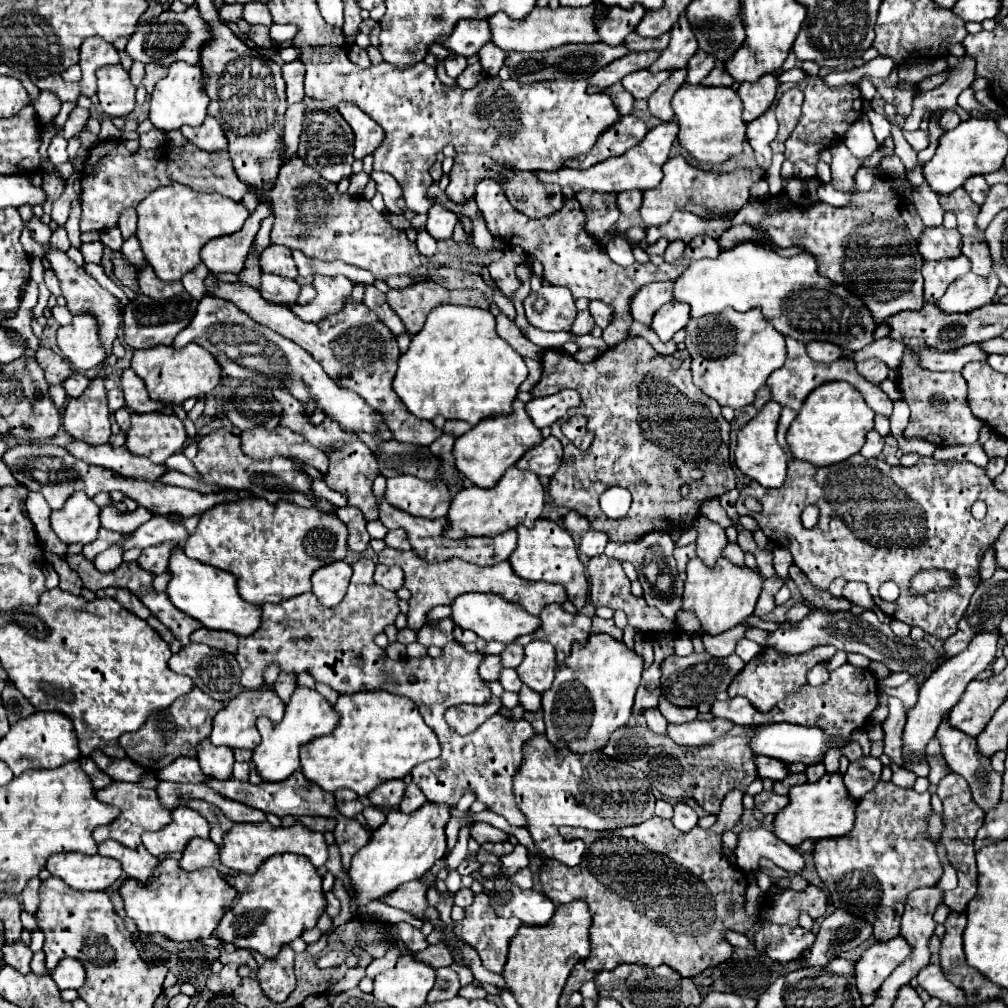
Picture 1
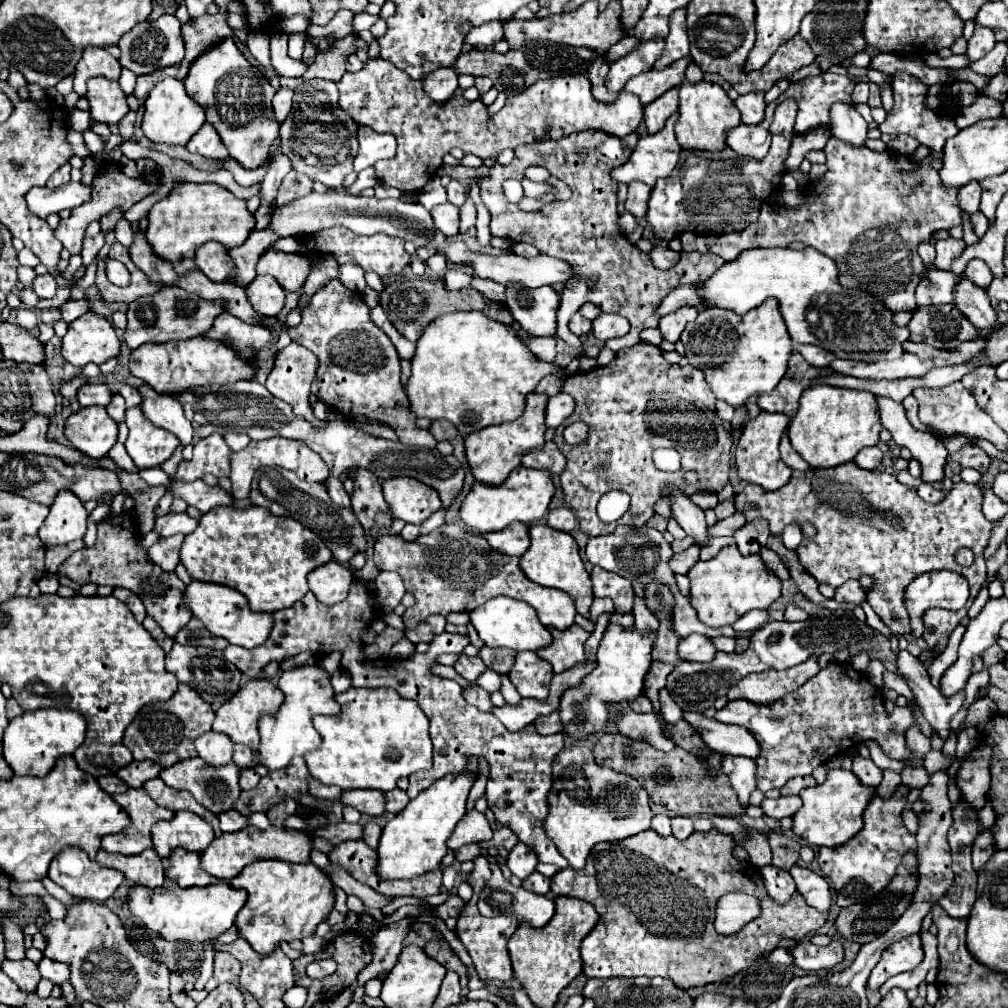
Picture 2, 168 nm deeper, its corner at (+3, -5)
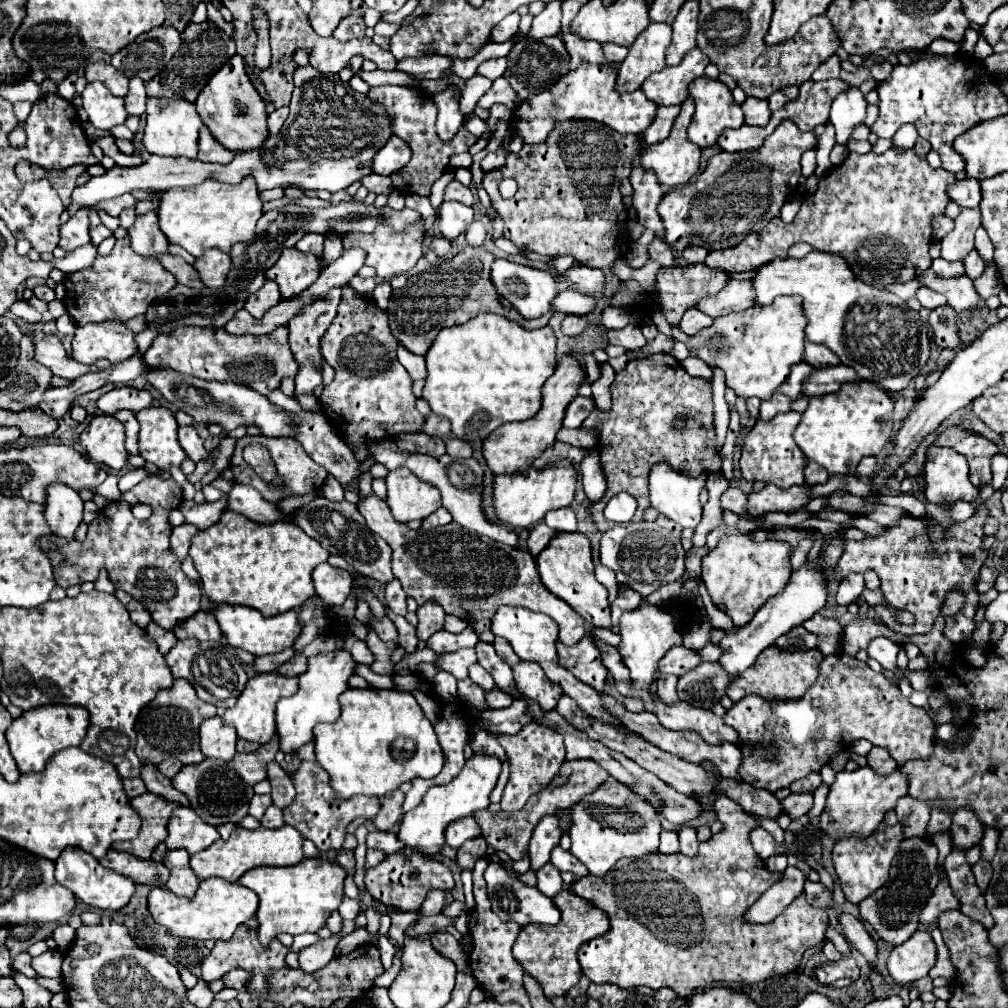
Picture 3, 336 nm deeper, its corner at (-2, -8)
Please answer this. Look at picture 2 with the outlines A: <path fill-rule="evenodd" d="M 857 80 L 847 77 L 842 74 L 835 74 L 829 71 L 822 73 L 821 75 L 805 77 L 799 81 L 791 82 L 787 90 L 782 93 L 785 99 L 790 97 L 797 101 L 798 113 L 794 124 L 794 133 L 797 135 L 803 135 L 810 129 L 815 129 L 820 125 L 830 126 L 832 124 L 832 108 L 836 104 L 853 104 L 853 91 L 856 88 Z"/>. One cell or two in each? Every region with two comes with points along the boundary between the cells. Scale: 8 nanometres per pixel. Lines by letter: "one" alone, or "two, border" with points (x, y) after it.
A: one

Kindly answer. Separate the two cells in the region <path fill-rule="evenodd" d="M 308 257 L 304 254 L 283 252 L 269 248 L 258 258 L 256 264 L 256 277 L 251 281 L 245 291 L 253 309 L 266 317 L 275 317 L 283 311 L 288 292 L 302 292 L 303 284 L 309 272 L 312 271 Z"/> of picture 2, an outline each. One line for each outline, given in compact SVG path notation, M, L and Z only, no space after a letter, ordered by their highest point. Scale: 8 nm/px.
M269 248L258 258L256 275L270 275L286 292L302 292L303 284L312 271L304 254Z
M256 275L255 279L251 281L251 284L245 287L245 291L249 296L249 302L253 309L255 309L257 313L260 313L260 315L275 317L283 311L283 307L286 305L285 297L287 297L288 292L270 275Z

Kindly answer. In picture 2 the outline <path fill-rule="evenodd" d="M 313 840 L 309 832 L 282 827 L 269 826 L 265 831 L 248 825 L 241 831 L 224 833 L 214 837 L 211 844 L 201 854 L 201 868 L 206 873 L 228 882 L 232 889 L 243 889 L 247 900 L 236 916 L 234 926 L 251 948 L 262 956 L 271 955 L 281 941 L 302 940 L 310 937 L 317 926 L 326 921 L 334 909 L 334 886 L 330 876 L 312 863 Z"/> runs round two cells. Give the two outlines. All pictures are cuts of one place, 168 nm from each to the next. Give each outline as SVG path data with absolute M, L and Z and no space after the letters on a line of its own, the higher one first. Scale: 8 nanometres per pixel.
M248 825L241 831L224 833L214 837L211 844L201 854L201 868L206 873L228 882L237 877L247 865L255 861L269 859L302 864L312 862L313 840L309 832L282 827L269 826L265 831Z
M259 860L247 865L228 881L232 889L243 889L247 900L236 916L234 926L251 948L262 956L271 955L281 941L310 937L334 909L334 886L330 876L312 862L295 864L282 860Z

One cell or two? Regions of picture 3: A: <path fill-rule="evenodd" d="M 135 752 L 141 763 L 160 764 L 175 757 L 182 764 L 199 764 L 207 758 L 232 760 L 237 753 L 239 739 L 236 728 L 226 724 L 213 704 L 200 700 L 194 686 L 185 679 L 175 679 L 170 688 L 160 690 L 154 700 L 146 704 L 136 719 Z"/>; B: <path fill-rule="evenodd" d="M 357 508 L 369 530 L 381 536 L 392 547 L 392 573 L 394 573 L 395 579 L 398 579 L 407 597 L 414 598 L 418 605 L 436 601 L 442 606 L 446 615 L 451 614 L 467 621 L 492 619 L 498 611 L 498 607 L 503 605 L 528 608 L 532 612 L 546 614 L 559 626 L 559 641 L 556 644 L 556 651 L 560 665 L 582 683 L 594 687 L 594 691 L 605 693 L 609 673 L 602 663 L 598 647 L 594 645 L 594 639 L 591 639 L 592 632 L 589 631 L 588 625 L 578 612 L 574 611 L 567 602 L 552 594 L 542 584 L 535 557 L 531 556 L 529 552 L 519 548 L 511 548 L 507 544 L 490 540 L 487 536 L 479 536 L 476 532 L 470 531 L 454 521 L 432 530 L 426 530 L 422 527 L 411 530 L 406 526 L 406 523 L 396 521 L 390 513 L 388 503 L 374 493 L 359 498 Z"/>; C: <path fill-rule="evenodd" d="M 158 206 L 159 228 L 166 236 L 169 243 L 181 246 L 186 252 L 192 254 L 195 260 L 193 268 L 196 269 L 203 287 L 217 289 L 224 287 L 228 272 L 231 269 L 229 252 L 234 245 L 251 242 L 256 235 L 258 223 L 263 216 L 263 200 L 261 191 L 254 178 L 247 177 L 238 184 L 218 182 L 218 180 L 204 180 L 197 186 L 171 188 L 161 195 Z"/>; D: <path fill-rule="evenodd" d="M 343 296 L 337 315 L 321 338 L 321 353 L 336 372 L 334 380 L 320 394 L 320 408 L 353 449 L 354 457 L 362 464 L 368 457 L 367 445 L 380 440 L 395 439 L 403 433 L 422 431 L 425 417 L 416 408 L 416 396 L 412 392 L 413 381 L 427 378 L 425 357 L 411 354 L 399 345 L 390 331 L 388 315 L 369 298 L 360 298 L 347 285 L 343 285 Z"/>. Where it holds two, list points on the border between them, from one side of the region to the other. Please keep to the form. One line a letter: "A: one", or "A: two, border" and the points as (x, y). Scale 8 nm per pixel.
A: two, border (217, 714), (206, 718), (198, 727), (199, 748), (205, 756)
B: two, border (588, 630), (572, 645), (566, 645), (558, 641)
C: two, border (228, 253), (211, 247), (197, 259)
D: two, border (399, 345), (396, 348), (397, 360), (412, 381)

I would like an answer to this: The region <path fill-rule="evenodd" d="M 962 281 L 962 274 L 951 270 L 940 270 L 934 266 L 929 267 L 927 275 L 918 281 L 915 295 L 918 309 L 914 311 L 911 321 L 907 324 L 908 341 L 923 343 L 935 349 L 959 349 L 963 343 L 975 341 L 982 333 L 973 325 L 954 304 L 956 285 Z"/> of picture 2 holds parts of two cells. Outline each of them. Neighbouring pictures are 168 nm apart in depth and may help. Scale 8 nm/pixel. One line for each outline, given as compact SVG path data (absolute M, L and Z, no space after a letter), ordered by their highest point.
M929 267L927 275L918 281L915 295L918 307L954 303L956 285L962 281L962 274L951 270Z
M954 303L918 307L907 324L908 341L923 343L935 349L959 349L963 343L975 341L982 333Z

